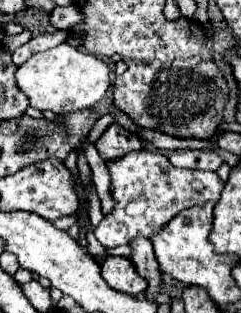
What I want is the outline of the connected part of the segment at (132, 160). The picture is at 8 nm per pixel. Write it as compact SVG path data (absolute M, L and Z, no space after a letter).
M146 150L130 152L120 158L108 160L106 168L110 172L114 208L102 218L102 222L94 230L98 242L106 248L130 244L138 236L150 240L152 234L162 230L162 226L166 226L178 212L208 200L216 202L224 186L216 172L174 168L166 156Z

